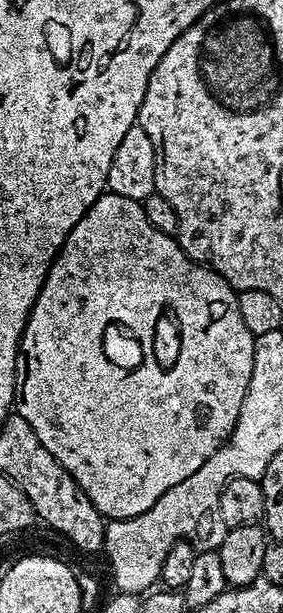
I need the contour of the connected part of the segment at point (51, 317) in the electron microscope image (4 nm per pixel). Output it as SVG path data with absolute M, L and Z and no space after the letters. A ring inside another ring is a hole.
M111 194L99 196L78 226L70 230L60 253L53 260L46 282L28 315L24 337L20 339L22 383L18 388L18 415L33 427L38 441L71 474L90 502L109 521L129 520L150 510L150 506L154 506L154 502L158 502L158 498L162 498L170 486L178 486L178 482L190 478L190 474L194 474L194 470L210 459L231 436L232 427L238 422L242 402L248 393L254 370L256 341L242 320L237 289L230 287L224 277L212 271L211 267L195 268L192 263L173 237L150 226L143 203ZM167 312L176 319L180 336L170 337L164 344L165 349L156 349L156 340L164 340L168 336L168 324L160 320Z

